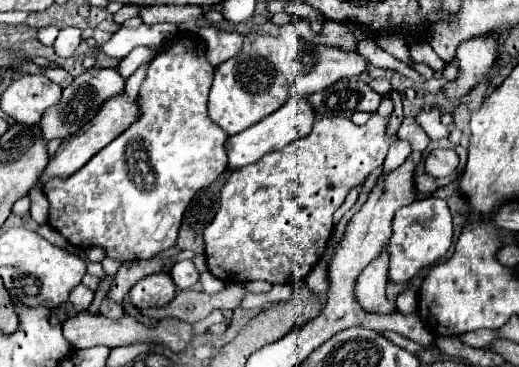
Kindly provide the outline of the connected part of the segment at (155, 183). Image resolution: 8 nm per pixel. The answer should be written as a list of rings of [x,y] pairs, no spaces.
[[[179,34],[175,40],[169,42],[169,46],[159,52],[149,68],[147,68],[147,74],[145,74],[145,80],[139,88],[139,118],[137,122],[133,122],[123,134],[119,134],[113,142],[109,142],[99,154],[95,154],[79,172],[75,172],[73,176],[69,178],[51,178],[43,192],[49,200],[49,226],[59,230],[73,246],[79,246],[79,248],[89,248],[89,246],[101,246],[107,250],[107,256],[109,258],[115,258],[119,262],[129,262],[129,260],[143,260],[143,258],[151,258],[155,256],[157,252],[163,252],[167,248],[171,248],[177,240],[177,230],[179,230],[179,224],[181,224],[181,218],[183,218],[183,212],[187,208],[187,204],[191,202],[191,198],[205,186],[213,184],[217,180],[217,176],[227,168],[227,152],[225,152],[225,140],[227,140],[227,134],[225,130],[221,130],[211,118],[209,118],[209,112],[207,112],[207,96],[209,96],[209,88],[211,88],[211,82],[213,82],[213,74],[215,74],[215,66],[211,66],[211,62],[207,60],[207,50],[201,46],[201,40],[193,40],[191,36],[183,36]]]

